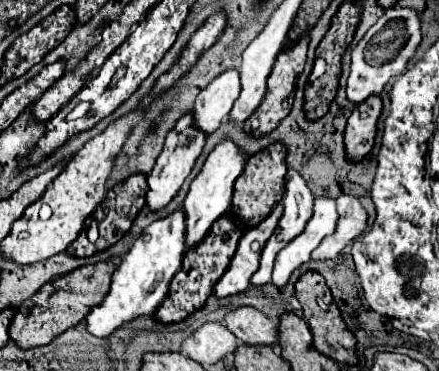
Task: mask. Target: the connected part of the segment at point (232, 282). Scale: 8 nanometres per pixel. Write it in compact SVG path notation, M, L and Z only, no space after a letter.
M278 204L272 210L272 214L268 218L264 218L264 222L260 222L260 226L254 226L252 230L246 230L242 234L228 270L216 284L216 290L214 290L216 298L226 298L226 296L248 290L250 278L258 268L260 252L262 252L266 240L272 236L272 230L276 228L276 222L280 218L280 210L282 210L282 204Z

